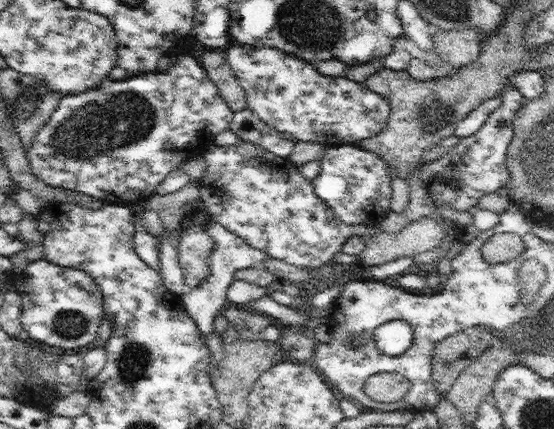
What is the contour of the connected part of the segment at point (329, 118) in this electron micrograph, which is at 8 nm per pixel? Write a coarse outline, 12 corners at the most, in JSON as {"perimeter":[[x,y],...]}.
{"perimeter":[[232,42],[247,108],[298,141],[356,144],[387,98],[289,52]]}

